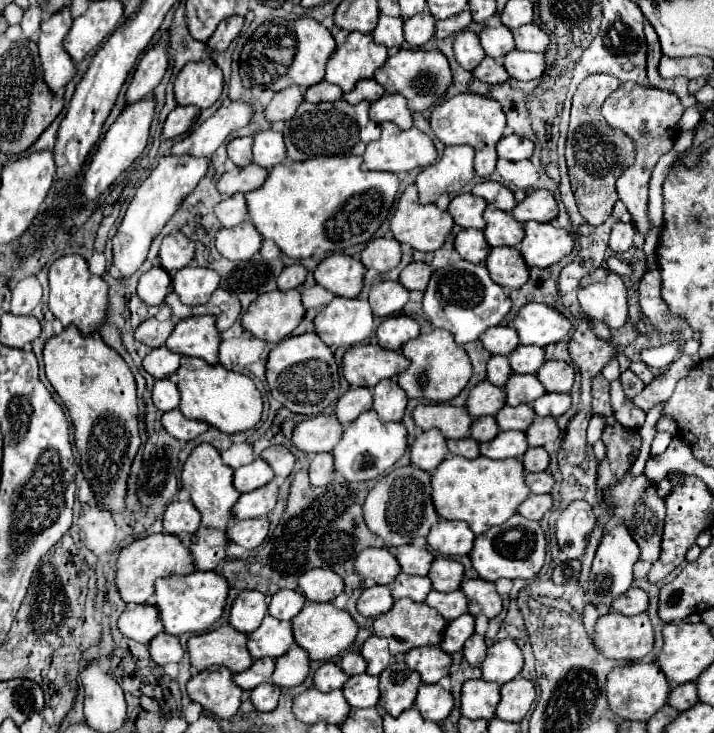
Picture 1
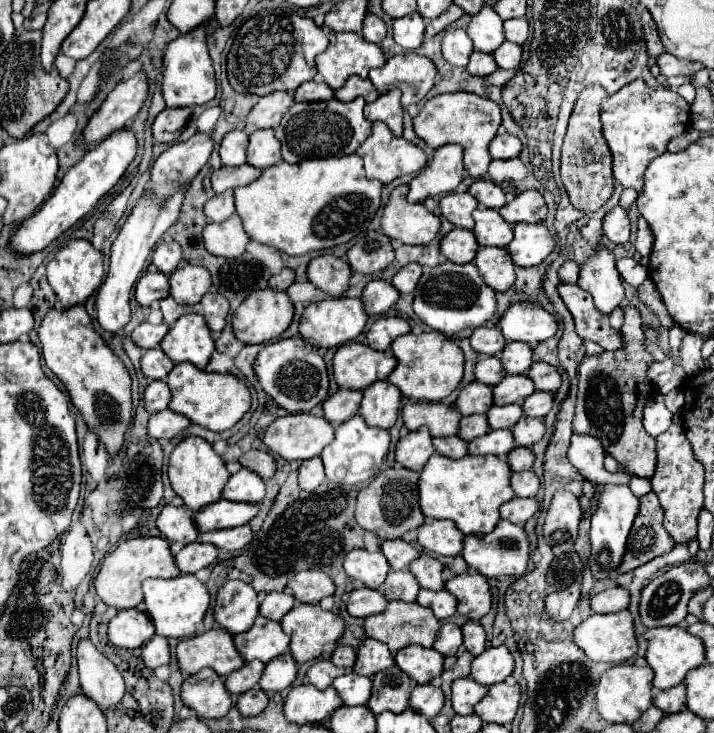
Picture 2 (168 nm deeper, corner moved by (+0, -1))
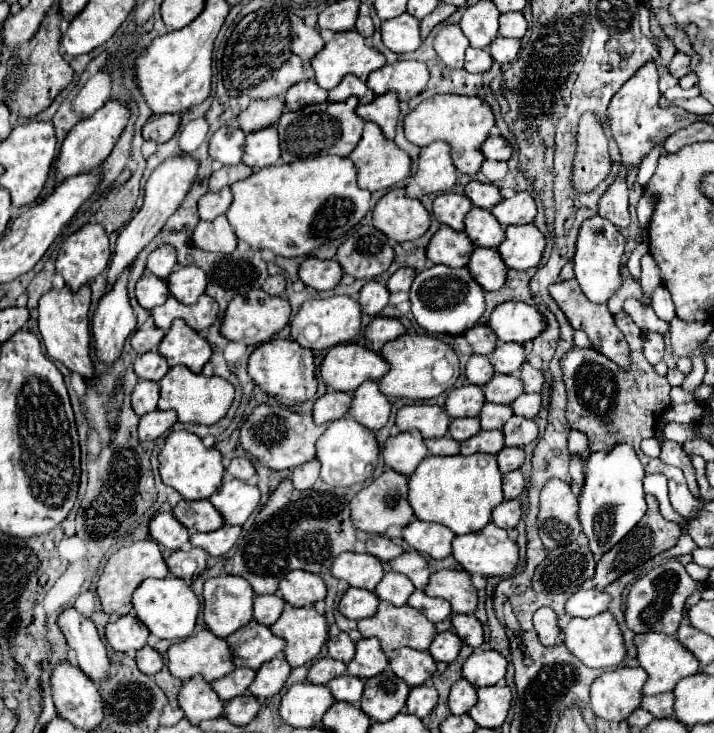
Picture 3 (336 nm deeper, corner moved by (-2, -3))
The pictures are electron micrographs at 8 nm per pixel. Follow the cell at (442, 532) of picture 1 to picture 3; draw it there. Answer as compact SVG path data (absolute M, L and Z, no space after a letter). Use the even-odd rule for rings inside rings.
M412 520L406 528L402 528L402 538L416 552L428 554L434 560L442 560L452 554L454 532L450 532L446 526L436 522Z

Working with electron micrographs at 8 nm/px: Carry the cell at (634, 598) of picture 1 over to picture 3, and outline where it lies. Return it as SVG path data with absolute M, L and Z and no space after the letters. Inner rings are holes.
M580 588L566 600L566 614L568 616L580 616L580 618L592 618L608 608L610 596L602 590L594 588Z

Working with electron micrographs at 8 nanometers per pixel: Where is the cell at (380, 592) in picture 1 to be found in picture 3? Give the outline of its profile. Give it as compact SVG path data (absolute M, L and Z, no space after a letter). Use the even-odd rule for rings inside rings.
M348 588L338 604L338 612L350 620L362 620L374 616L378 608L378 596L364 588Z

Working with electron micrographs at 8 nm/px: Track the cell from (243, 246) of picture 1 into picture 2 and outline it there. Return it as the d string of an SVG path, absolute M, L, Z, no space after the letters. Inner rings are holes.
M232 216L224 220L222 224L210 222L204 228L204 244L206 250L214 256L226 256L226 258L238 258L244 254L250 238L242 226L240 216Z

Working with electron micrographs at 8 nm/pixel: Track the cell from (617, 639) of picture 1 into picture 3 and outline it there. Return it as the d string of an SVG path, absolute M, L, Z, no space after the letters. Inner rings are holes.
M602 612L594 618L570 618L562 626L560 640L562 640L562 644L566 644L566 648L578 660L582 660L582 664L586 664L590 668L614 668L626 656L622 632L620 632L620 628L618 628L618 624L610 612Z

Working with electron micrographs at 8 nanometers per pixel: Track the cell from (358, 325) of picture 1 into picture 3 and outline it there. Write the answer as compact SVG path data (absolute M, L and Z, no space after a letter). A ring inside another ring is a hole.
M330 296L306 300L294 320L290 322L292 340L308 350L328 350L336 344L344 344L352 340L360 330L360 304L350 296Z

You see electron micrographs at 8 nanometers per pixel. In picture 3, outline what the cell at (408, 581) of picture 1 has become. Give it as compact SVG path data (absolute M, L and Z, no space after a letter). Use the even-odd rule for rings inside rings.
M386 572L384 578L378 582L376 586L376 596L380 600L386 600L386 602L392 602L396 606L402 606L406 604L408 596L414 592L414 584L410 584L410 580L402 574L396 574L396 572Z

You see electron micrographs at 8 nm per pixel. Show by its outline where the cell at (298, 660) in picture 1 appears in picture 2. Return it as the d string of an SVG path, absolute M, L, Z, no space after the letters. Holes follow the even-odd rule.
M286 652L266 664L262 680L260 680L260 688L266 692L280 692L292 686L292 682L296 680L296 672L298 672L298 666L292 654Z

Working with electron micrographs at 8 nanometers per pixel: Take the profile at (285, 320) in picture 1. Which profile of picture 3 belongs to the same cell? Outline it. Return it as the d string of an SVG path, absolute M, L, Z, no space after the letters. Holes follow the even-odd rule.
M252 290L246 296L234 296L228 308L224 310L224 318L220 324L220 332L224 338L242 344L262 344L268 342L276 332L280 332L290 320L290 302L280 296L268 296L262 290Z

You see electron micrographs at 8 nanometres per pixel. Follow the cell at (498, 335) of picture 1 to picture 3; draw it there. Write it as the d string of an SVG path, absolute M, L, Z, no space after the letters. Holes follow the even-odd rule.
M476 324L474 328L470 328L470 332L464 332L464 338L472 346L474 354L486 354L488 356L496 346L496 336L494 336L492 328L486 324Z

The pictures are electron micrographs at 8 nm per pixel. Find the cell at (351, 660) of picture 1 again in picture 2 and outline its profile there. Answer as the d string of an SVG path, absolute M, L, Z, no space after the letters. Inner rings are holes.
M338 646L338 648L334 650L332 662L334 662L338 668L350 670L350 668L354 666L354 662L356 662L356 652L354 652L354 648L350 648L350 646Z

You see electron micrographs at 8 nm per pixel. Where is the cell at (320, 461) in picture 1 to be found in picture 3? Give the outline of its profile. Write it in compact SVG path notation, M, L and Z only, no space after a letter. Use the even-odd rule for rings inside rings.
M316 458L310 460L310 462L306 462L306 464L300 464L300 466L294 468L292 474L290 474L294 488L298 488L298 490L312 488L314 482L318 480L318 476L320 476L320 464L318 464Z

